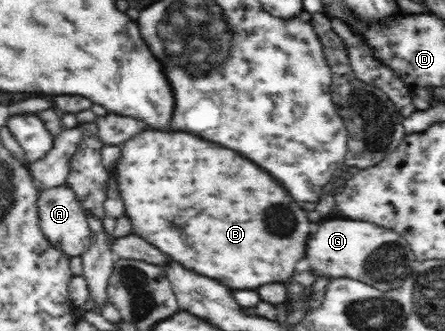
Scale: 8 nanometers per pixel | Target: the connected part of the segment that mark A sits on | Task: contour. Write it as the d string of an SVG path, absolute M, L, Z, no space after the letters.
M66 184L46 188L38 197L39 228L52 246L70 257L81 256L92 241L92 230L87 223L87 213L82 210L81 200Z

